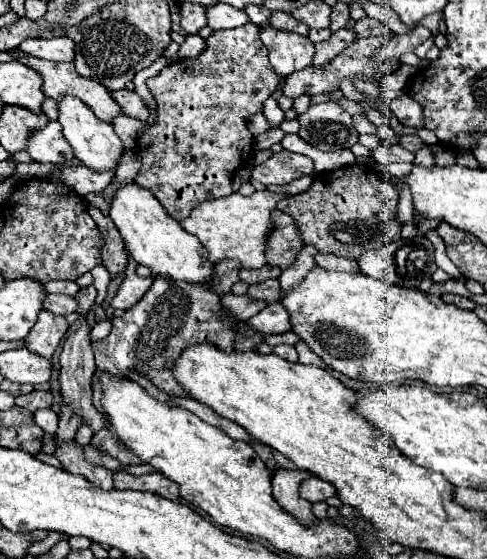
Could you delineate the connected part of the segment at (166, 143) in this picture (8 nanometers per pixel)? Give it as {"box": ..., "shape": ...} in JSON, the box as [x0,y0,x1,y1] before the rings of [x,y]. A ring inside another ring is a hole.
{"box":[136,22,280,222],"shape":[[[246,22],[244,26],[238,26],[238,28],[216,30],[216,32],[208,38],[208,48],[206,48],[202,54],[198,54],[196,58],[180,58],[180,60],[168,64],[160,74],[148,78],[146,84],[148,84],[148,88],[150,88],[152,96],[156,98],[158,114],[156,114],[154,121],[156,123],[153,123],[152,126],[142,128],[140,134],[138,134],[136,152],[138,152],[140,158],[142,158],[142,168],[140,168],[138,176],[136,176],[136,184],[138,184],[138,186],[144,186],[144,188],[148,188],[148,190],[152,190],[154,196],[160,200],[160,204],[166,208],[166,212],[168,212],[174,220],[180,222],[180,220],[184,220],[184,218],[190,214],[190,210],[192,210],[200,200],[214,200],[214,198],[222,198],[222,196],[228,196],[228,194],[234,192],[234,190],[232,190],[232,176],[234,176],[234,172],[236,172],[238,168],[242,168],[242,166],[252,158],[252,140],[254,140],[254,138],[252,138],[250,130],[246,128],[246,120],[248,120],[252,114],[262,112],[264,100],[270,98],[272,92],[278,88],[280,78],[278,78],[278,74],[274,74],[274,68],[272,68],[270,62],[268,62],[268,50],[266,50],[266,46],[264,46],[262,40],[260,40],[260,26],[256,26],[256,24],[252,24],[252,22]]]}

